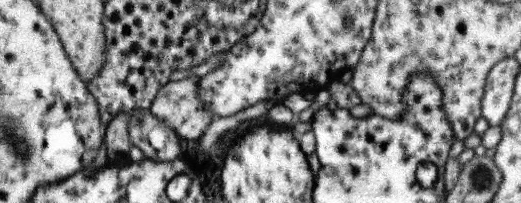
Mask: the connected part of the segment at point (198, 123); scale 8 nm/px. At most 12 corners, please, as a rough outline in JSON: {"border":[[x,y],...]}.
{"border":[[199,77],[159,87],[150,114],[181,140],[215,120],[197,97]]}

